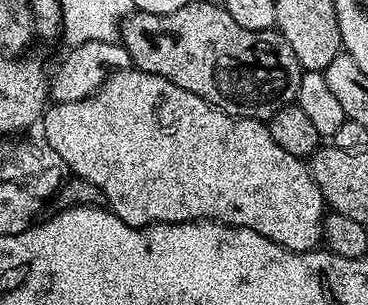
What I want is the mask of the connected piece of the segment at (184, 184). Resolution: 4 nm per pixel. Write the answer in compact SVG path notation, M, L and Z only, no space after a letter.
M139 69L116 71L109 75L108 80L101 85L100 90L95 91L90 97L82 101L70 101L69 103L52 103L45 110L42 118L44 125L43 142L48 143L62 157L66 168L75 178L85 179L98 189L102 189L107 210L116 214L126 225L131 227L148 227L151 223L199 223L211 221L214 223L226 223L230 227L245 227L254 233L262 233L270 241L282 245L291 251L314 251L321 246L324 237L324 217L326 204L318 185L314 181L309 164L305 160L294 157L270 137L270 129L267 122L259 119L238 119L234 115L228 115L216 107L210 106L205 99L158 77L154 73L146 73Z

